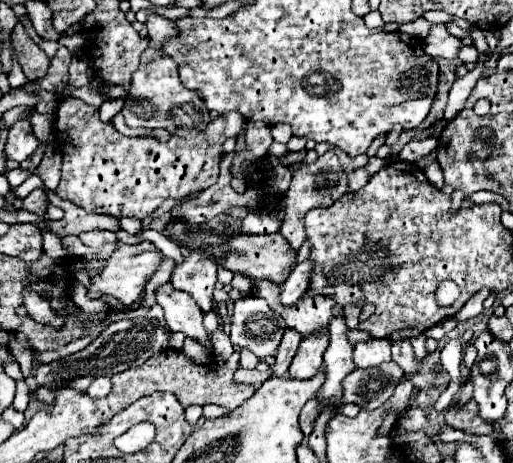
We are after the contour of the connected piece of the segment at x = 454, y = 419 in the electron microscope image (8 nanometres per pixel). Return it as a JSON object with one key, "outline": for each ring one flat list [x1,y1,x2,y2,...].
{"outline":[[468,402,462,408,450,408,446,412,446,422,448,422,448,426,464,430,468,434,490,434,492,432,492,424,484,422,476,414,476,404,474,402]]}

